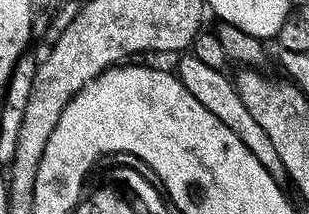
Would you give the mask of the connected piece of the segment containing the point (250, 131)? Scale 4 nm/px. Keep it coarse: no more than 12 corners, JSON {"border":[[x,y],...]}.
{"border":[[187,52],[176,76],[224,122],[273,182],[292,183],[234,81]]}

